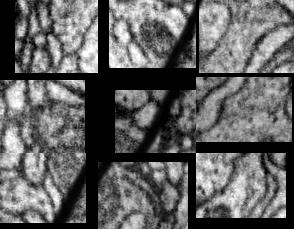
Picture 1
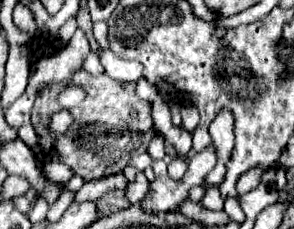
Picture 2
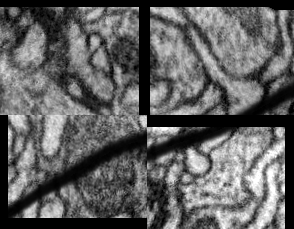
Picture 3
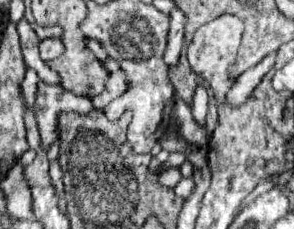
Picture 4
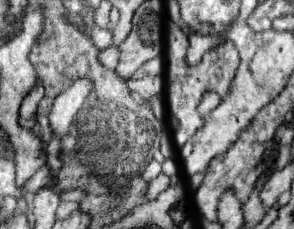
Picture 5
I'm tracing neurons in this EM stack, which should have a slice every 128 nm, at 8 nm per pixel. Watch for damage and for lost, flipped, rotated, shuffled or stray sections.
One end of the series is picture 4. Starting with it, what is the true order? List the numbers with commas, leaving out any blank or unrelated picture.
4, 1, 3, 5, 2

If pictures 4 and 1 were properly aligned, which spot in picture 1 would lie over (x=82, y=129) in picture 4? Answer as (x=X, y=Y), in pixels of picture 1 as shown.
(x=78, y=138)

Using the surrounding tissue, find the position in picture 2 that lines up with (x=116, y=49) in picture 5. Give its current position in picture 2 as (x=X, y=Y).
(x=98, y=52)

